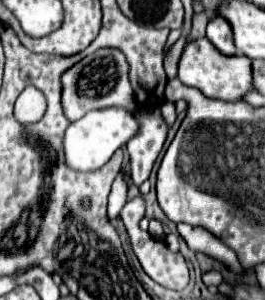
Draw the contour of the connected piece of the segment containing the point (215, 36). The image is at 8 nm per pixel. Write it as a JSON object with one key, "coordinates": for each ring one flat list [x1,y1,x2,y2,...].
{"coordinates":[[213,16,207,24,207,38,213,42,217,50,223,54,235,54,235,44,233,44,233,34,231,34,231,24,225,22,223,16]]}

